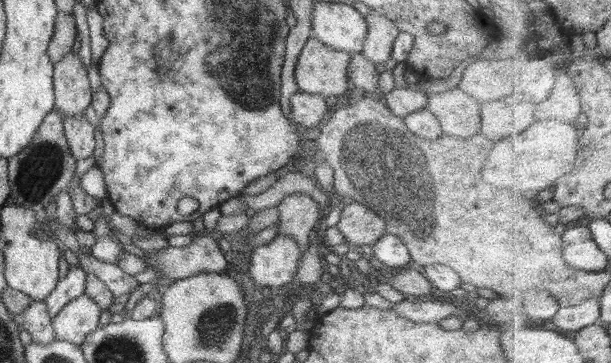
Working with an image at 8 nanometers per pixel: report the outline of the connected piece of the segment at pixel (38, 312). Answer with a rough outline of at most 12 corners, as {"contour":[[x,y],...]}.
{"contour":[[32,300],[19,324],[34,343],[56,341],[44,301]]}

